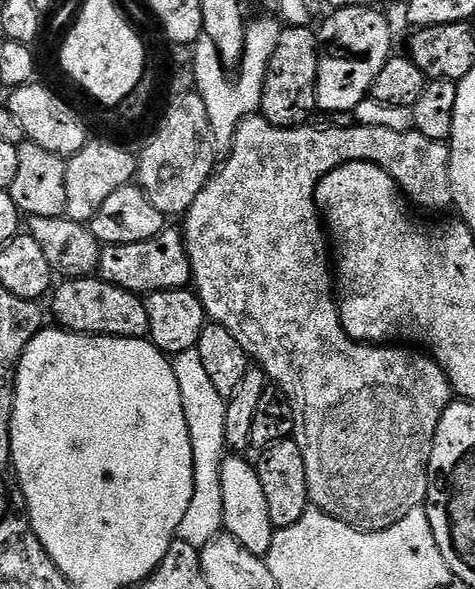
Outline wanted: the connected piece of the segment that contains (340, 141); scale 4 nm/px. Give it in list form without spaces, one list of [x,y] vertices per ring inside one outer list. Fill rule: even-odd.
[[[247,117],[244,122],[237,127],[237,132],[233,135],[233,142],[228,148],[229,156],[224,156],[223,162],[220,164],[219,170],[214,174],[213,178],[210,179],[209,184],[203,189],[203,193],[199,193],[199,197],[195,197],[195,205],[191,205],[191,209],[185,212],[183,216],[183,234],[185,237],[185,248],[189,254],[189,260],[191,261],[191,269],[193,270],[193,278],[191,280],[192,286],[195,288],[195,294],[201,299],[201,303],[205,306],[206,316],[212,322],[223,325],[231,334],[235,337],[235,341],[239,341],[239,345],[243,345],[243,349],[248,351],[252,362],[256,366],[264,369],[266,376],[276,386],[283,389],[283,393],[287,393],[289,400],[293,402],[293,408],[295,409],[295,425],[297,426],[295,432],[295,438],[299,449],[303,449],[303,465],[307,465],[307,489],[309,490],[309,501],[310,504],[316,510],[323,511],[325,514],[341,519],[347,525],[351,525],[355,529],[360,531],[385,531],[391,525],[395,525],[399,521],[403,521],[407,517],[407,513],[411,513],[417,507],[424,507],[425,498],[427,497],[427,485],[429,484],[429,462],[431,461],[431,449],[433,448],[433,442],[435,441],[435,429],[439,429],[439,417],[443,417],[443,413],[449,408],[450,403],[454,402],[455,396],[453,394],[453,386],[450,385],[449,379],[443,373],[443,369],[437,364],[436,359],[430,357],[428,354],[422,353],[417,349],[406,349],[401,345],[374,345],[372,343],[358,343],[357,340],[352,339],[349,334],[343,329],[341,324],[341,312],[337,306],[335,298],[335,275],[331,270],[331,243],[327,238],[326,228],[323,226],[323,216],[317,209],[317,187],[323,181],[323,177],[327,177],[327,173],[331,173],[337,167],[342,167],[345,163],[352,163],[354,161],[372,161],[376,167],[382,167],[384,171],[395,180],[401,187],[402,191],[405,192],[406,196],[414,204],[417,203],[421,207],[426,207],[429,211],[441,211],[444,207],[447,209],[453,207],[453,190],[451,189],[451,173],[449,172],[449,148],[445,143],[433,143],[427,137],[423,137],[416,131],[396,131],[395,129],[379,129],[378,127],[363,127],[358,125],[355,128],[341,129],[330,125],[324,125],[324,127],[313,127],[314,125],[302,125],[300,127],[276,127],[267,122],[264,117]]]

